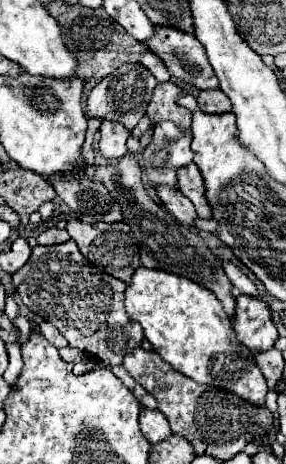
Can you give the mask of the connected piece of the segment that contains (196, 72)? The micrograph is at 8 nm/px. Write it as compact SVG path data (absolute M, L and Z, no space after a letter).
M156 27L156 35L152 39L148 39L148 43L144 43L146 51L152 51L154 55L158 55L162 59L162 63L166 65L168 73L196 89L216 89L218 87L218 79L212 71L212 65L208 63L208 57L206 57L206 51L204 47L200 45L200 41L190 35L190 33L184 33L176 27Z

